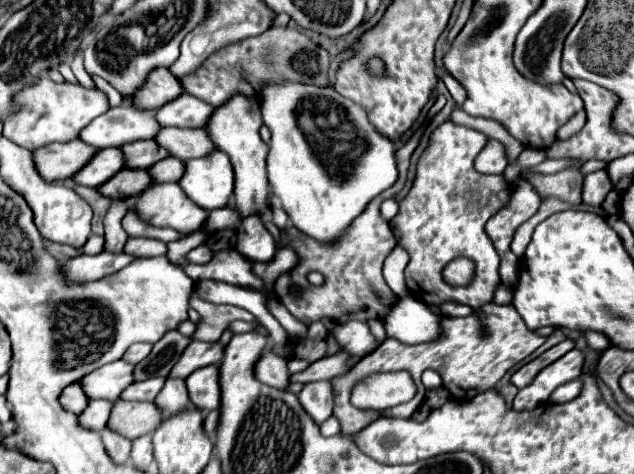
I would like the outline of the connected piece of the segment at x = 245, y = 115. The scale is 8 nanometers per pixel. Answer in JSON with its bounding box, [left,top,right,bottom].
[207,96,269,216]

